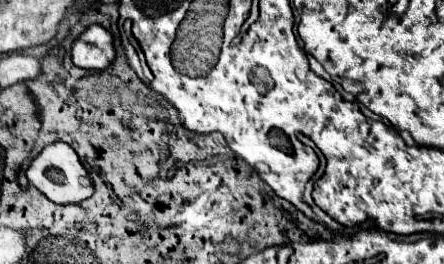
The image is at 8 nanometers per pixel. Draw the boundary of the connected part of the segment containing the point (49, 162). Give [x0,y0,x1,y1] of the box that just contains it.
[26,141,94,205]

